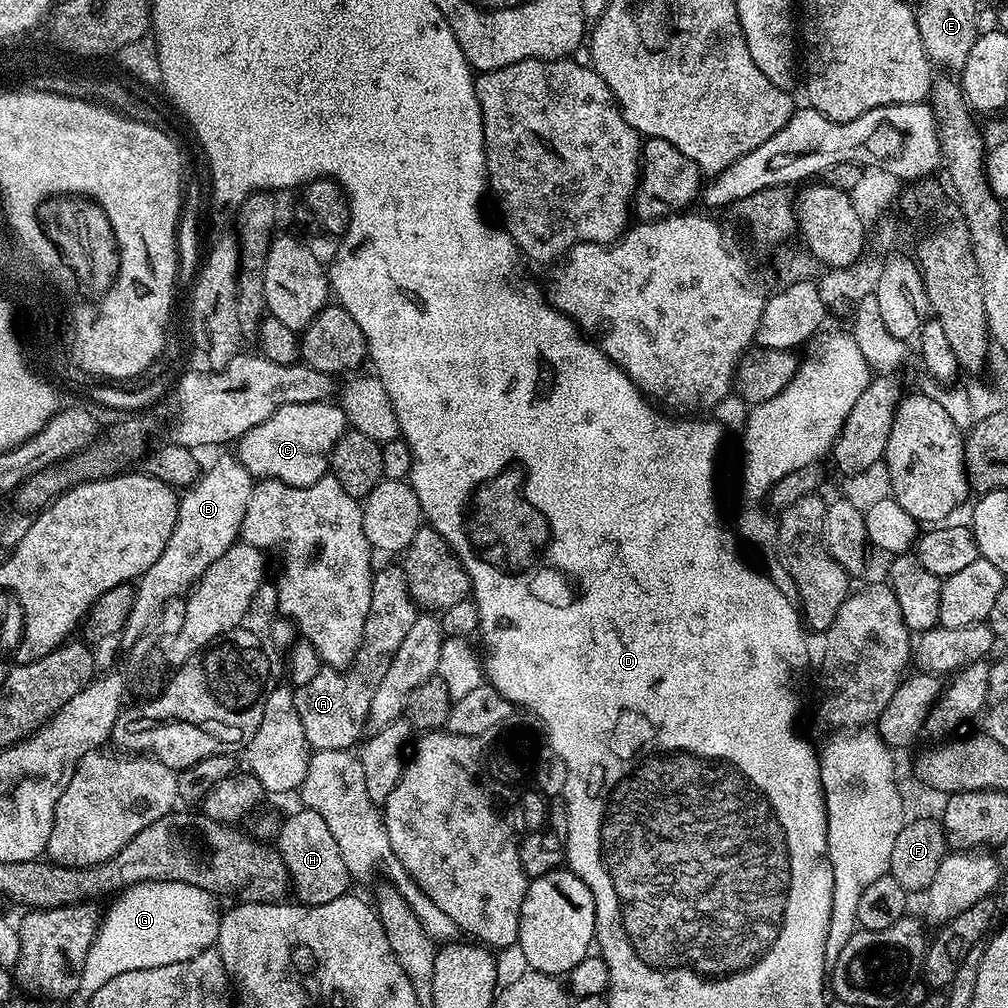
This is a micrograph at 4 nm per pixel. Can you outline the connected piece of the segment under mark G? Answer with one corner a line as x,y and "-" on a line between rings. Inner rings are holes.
147,880
145,884
134,884
126,887
115,897
108,912
103,913
100,929
96,932
86,958
84,973
80,976
80,992
91,994
99,990
110,978
135,968
153,968
166,966
174,962
189,960
199,952
207,952
218,938
222,908
219,908
217,897
211,892
202,890
193,884
183,884
177,880

